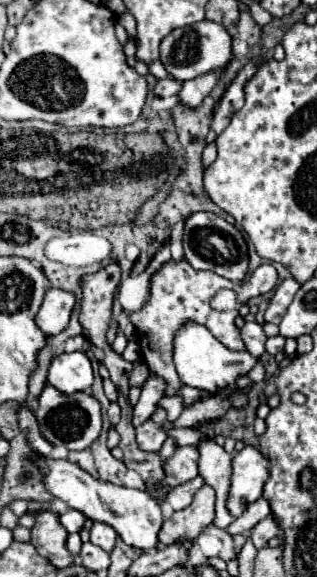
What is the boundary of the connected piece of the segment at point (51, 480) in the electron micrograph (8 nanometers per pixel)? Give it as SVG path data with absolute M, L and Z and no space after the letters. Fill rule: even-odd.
M38 459L38 467L46 475L46 489L66 501L72 509L82 511L88 519L100 521L110 525L124 543L138 547L138 549L154 549L158 545L158 531L162 527L162 511L158 501L154 501L146 491L118 487L112 483L104 483L100 479L94 479L90 473L80 469L78 465L70 461L56 461L56 459Z

